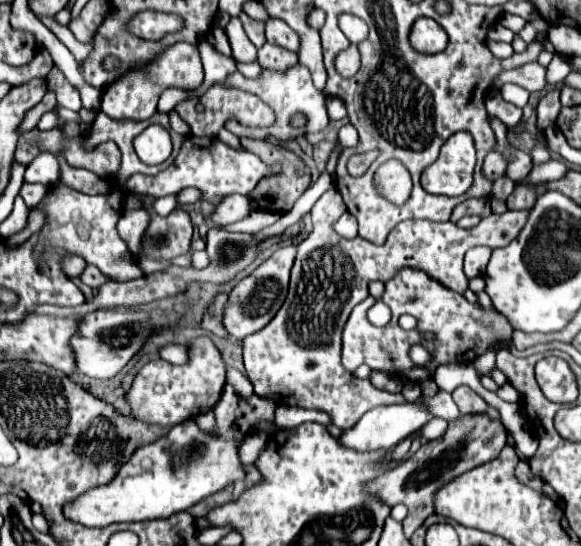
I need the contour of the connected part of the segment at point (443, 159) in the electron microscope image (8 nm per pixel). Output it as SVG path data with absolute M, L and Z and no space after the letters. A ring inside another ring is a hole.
M456 132L450 136L440 156L422 172L422 188L432 194L458 196L472 186L472 174L476 164L474 140L468 132Z

